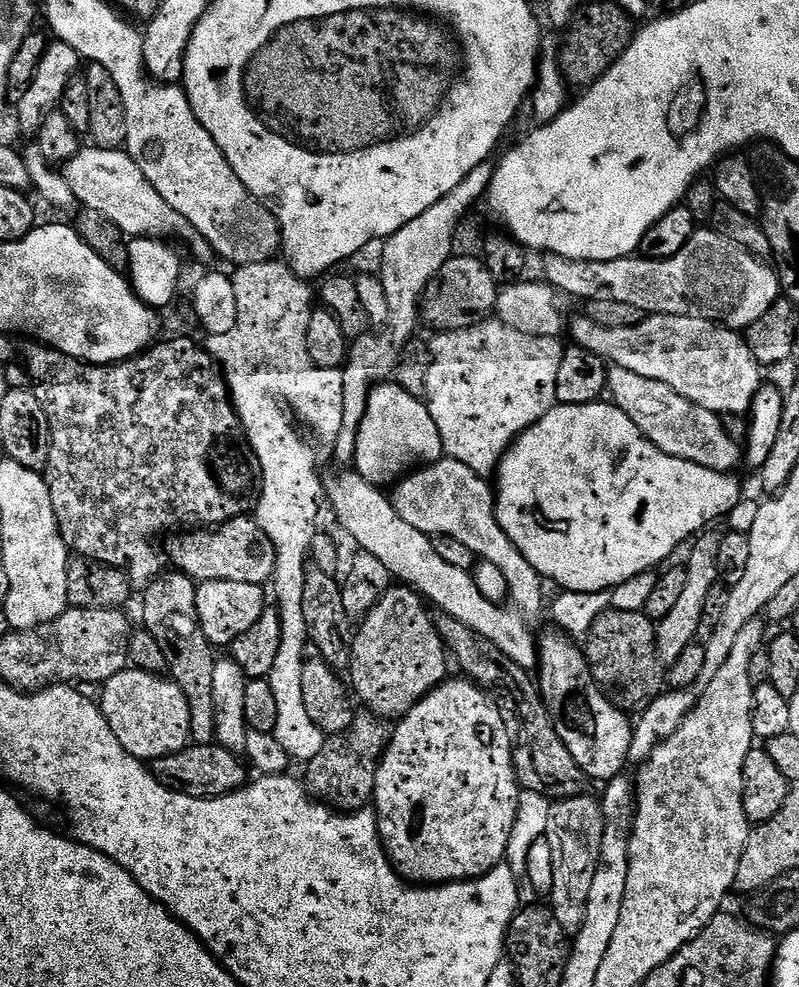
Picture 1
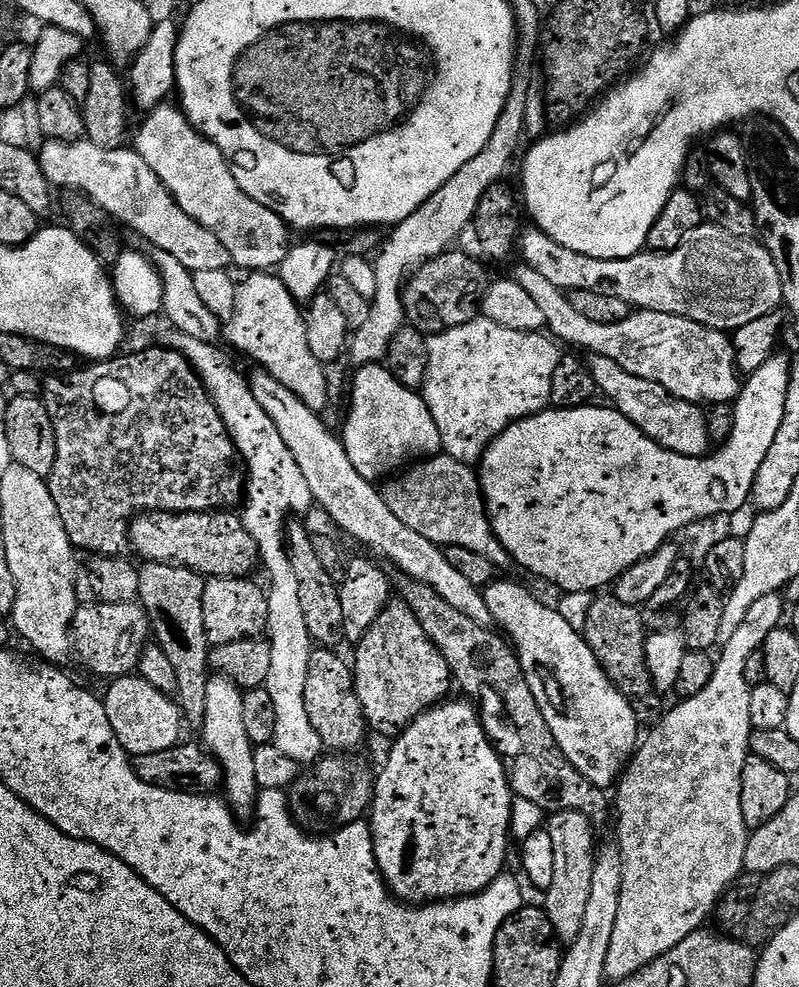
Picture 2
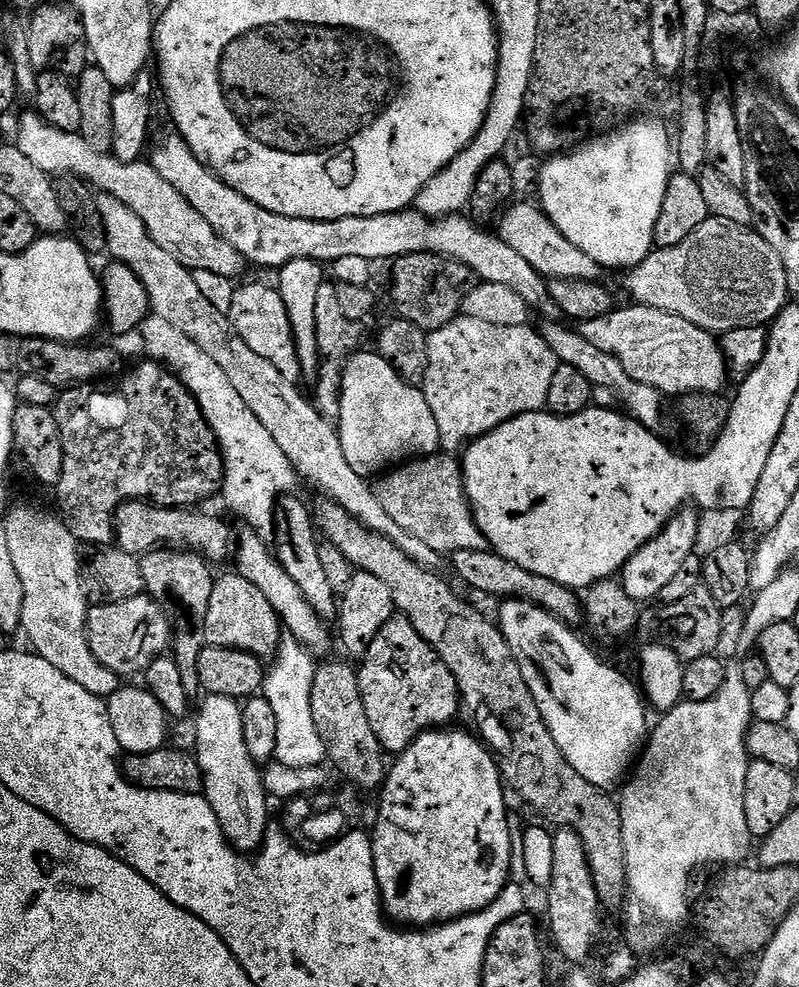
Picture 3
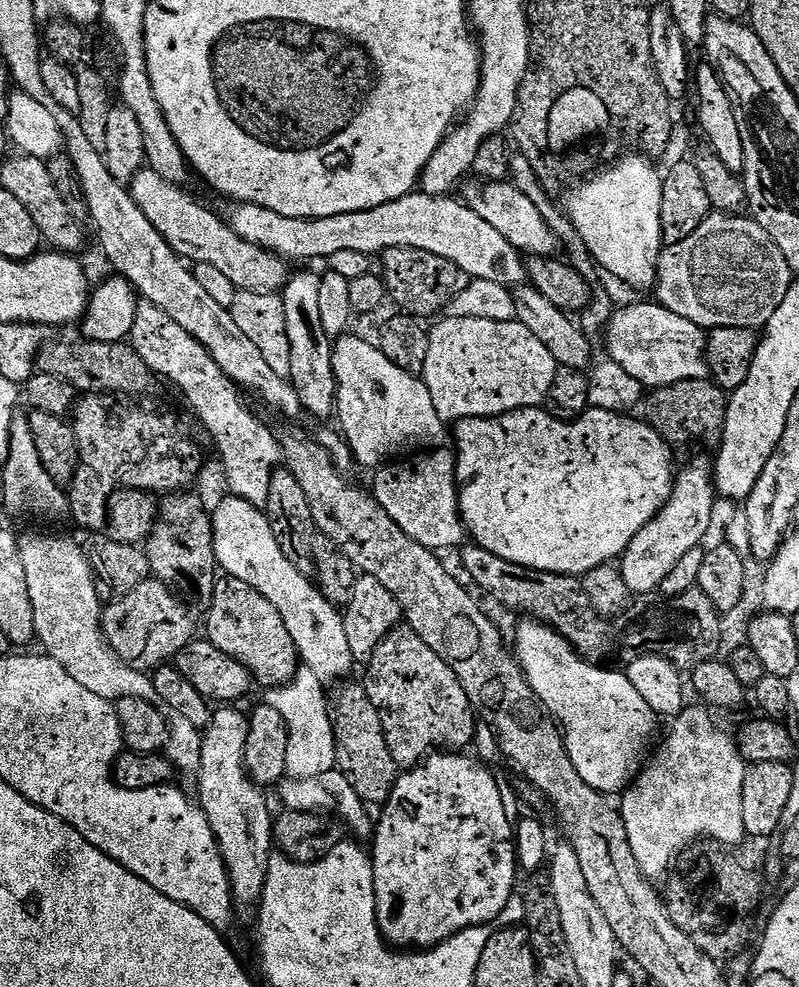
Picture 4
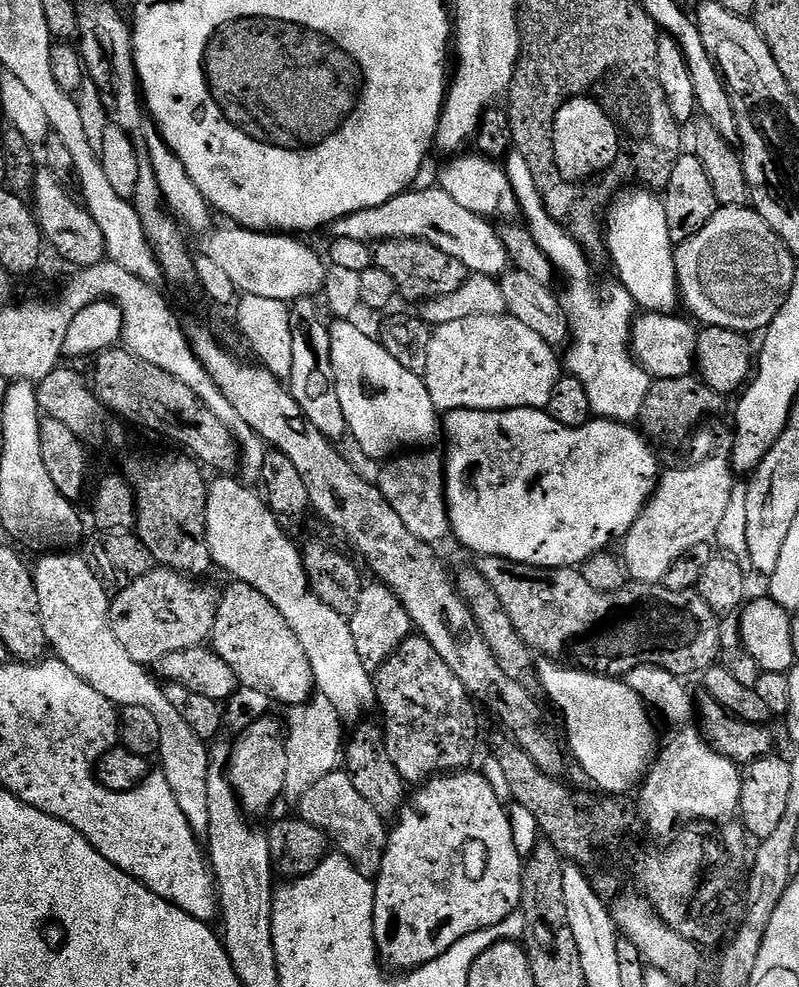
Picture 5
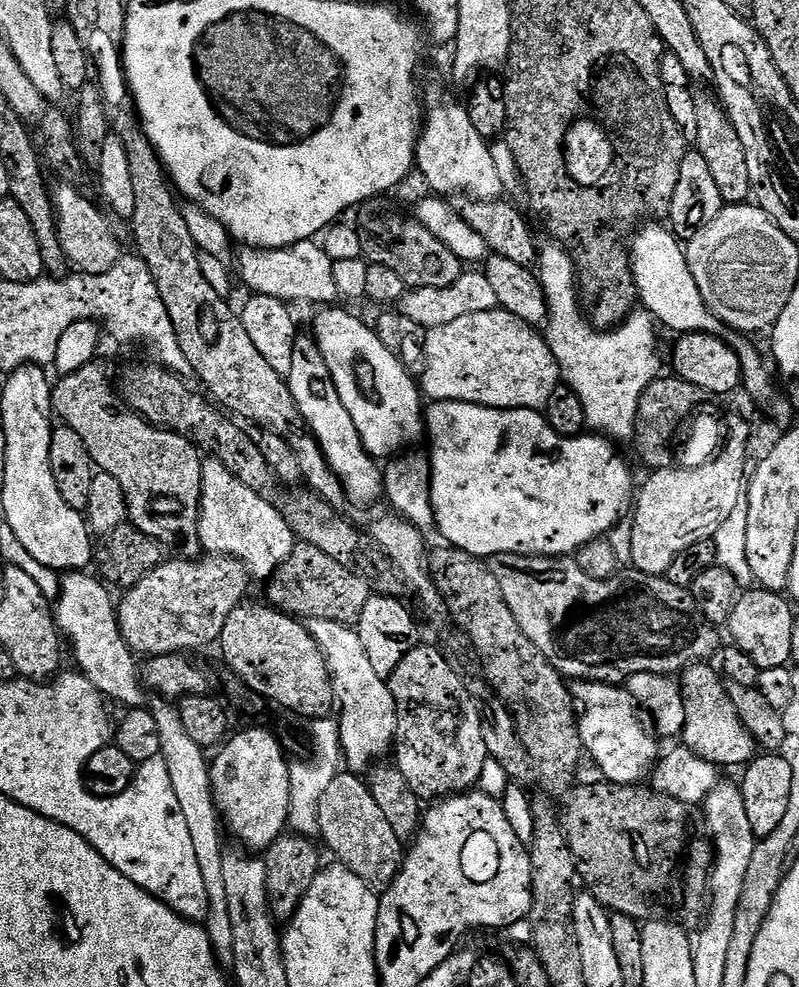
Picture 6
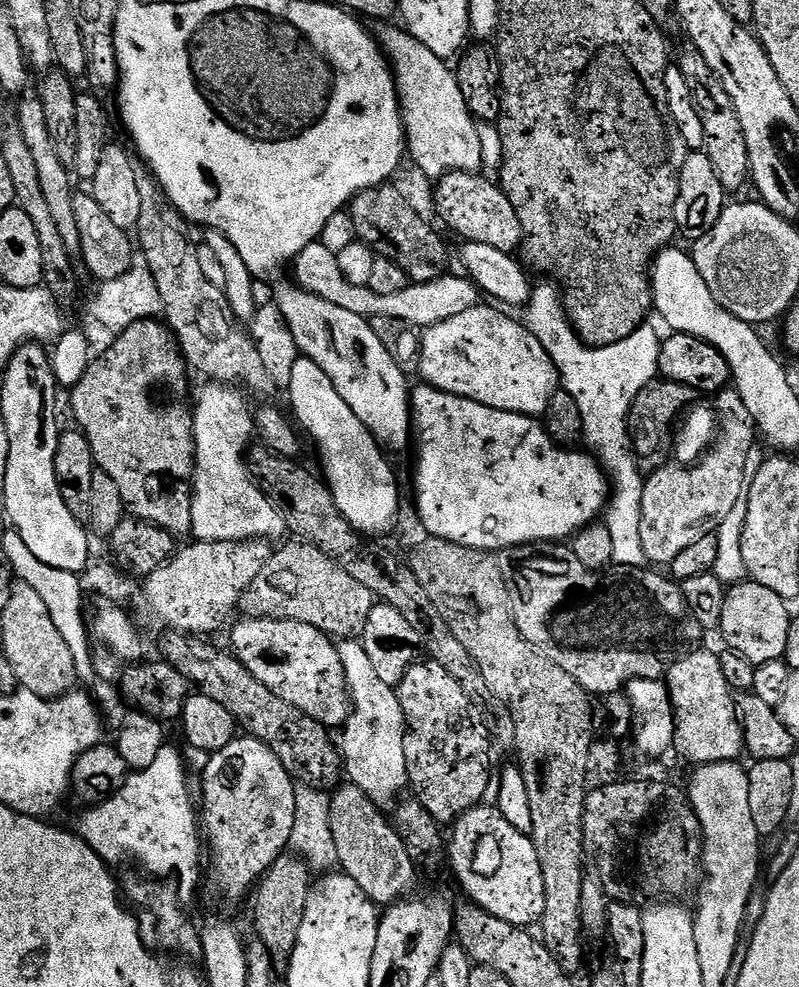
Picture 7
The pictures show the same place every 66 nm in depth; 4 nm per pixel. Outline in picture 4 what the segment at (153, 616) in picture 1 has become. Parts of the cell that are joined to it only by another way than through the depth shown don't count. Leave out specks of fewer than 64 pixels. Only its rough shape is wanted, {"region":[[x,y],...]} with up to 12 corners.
{"region":[[195,491],[159,501],[152,576],[181,597],[218,587],[212,517]]}

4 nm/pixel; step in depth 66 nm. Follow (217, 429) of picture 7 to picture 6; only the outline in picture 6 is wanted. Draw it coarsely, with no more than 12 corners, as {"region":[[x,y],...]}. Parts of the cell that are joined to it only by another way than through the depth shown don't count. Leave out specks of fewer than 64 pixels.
{"region":[[204,460],[205,553],[261,582],[298,543],[279,510]]}

